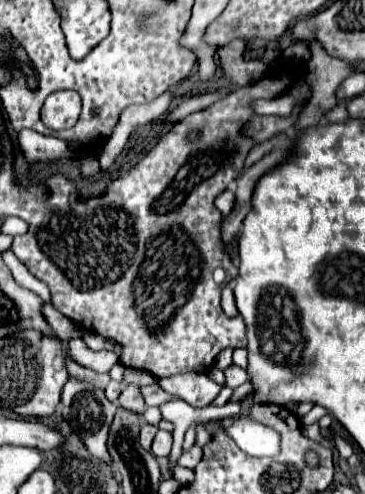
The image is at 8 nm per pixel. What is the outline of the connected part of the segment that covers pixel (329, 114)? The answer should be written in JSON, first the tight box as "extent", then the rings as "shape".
{"extent":[324,103,348,123],"shape":[[[338,103],[334,109],[326,111],[324,117],[326,117],[330,123],[346,123],[346,121],[348,121],[348,113],[346,113],[344,103]]]}

